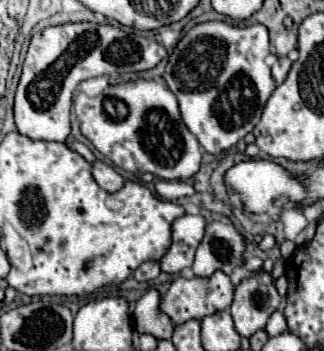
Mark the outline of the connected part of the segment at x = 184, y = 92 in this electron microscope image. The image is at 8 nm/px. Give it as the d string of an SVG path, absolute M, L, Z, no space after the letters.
M205 21L193 25L169 55L163 79L179 101L181 117L187 129L197 137L197 141L205 147L207 153L219 155L229 151L239 139L251 133L253 127L259 123L263 107L275 89L271 71L265 63L265 57L269 53L271 53L271 41L265 25L261 23L229 25L225 21Z

